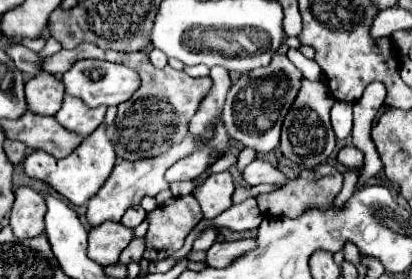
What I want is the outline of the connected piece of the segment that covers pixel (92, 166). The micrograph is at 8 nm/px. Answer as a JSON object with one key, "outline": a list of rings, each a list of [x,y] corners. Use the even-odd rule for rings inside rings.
{"outline":[[[99,126],[99,130],[89,134],[77,150],[73,150],[69,156],[65,156],[61,160],[49,156],[45,152],[33,152],[23,162],[23,170],[29,178],[49,184],[57,194],[61,194],[65,200],[69,200],[75,206],[83,206],[89,198],[95,196],[97,190],[101,190],[101,186],[109,178],[113,166],[115,166],[115,150],[107,138],[105,126]]]}

